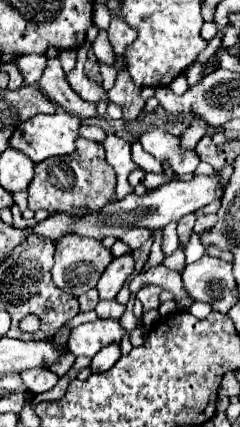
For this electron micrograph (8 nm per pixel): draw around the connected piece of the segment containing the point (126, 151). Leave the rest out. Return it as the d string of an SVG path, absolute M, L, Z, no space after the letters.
M108 134L104 138L104 148L106 148L106 158L114 166L116 172L116 200L122 200L133 191L128 183L128 175L136 168L140 170L140 166L136 166L132 160L128 160L130 158L130 144L124 142L122 136Z

